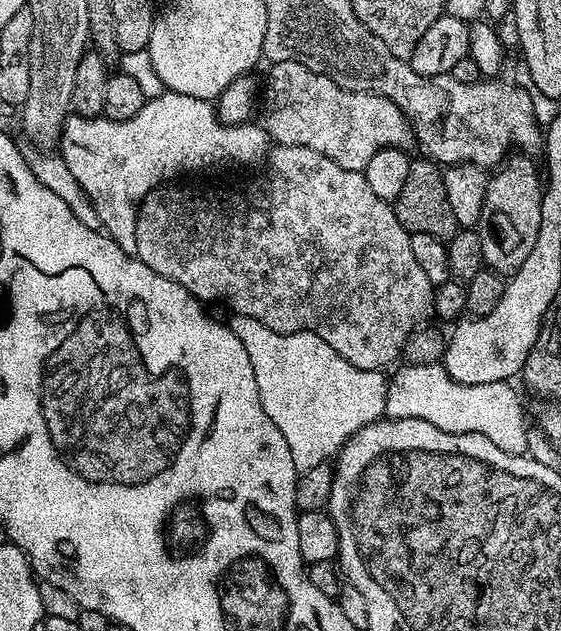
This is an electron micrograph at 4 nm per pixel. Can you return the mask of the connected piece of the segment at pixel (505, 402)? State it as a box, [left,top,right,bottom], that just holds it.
[386,364,530,454]

